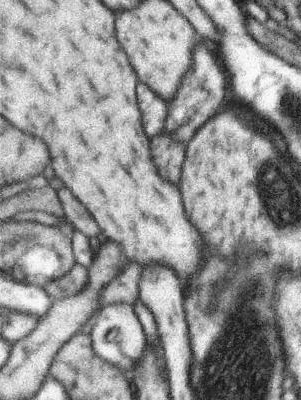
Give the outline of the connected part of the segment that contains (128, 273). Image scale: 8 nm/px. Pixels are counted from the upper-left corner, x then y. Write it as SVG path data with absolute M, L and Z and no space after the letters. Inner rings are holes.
M128 262L126 268L120 276L117 276L105 291L102 292L102 305L126 304L136 305L136 300L140 296L140 280L143 274L140 262Z

